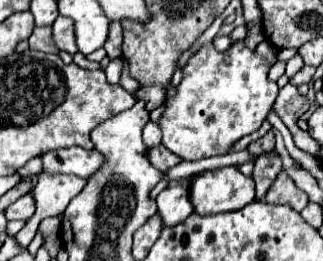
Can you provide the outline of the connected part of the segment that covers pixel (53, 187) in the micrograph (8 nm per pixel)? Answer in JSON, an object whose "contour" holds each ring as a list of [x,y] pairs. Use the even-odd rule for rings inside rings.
{"contour":[[[40,174],[38,184],[34,186],[34,200],[36,200],[36,212],[44,218],[58,216],[66,210],[66,206],[78,194],[82,192],[86,180],[70,174]],[[46,208],[46,212],[44,212]]]}

